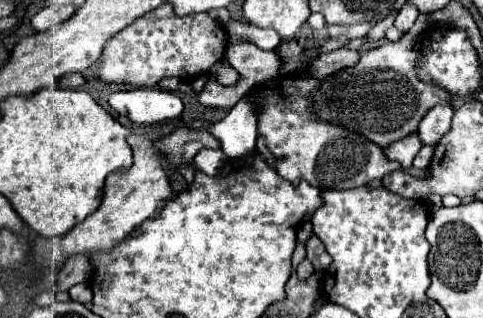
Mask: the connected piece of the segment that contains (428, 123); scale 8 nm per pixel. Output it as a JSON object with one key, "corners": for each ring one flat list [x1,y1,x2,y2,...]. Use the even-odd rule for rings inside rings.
{"corners":[[436,105,436,107,432,107,426,113,426,117,422,117,422,121,418,125,418,135,422,137,422,143,436,147,438,141,450,131,452,115,454,115,452,105]]}

